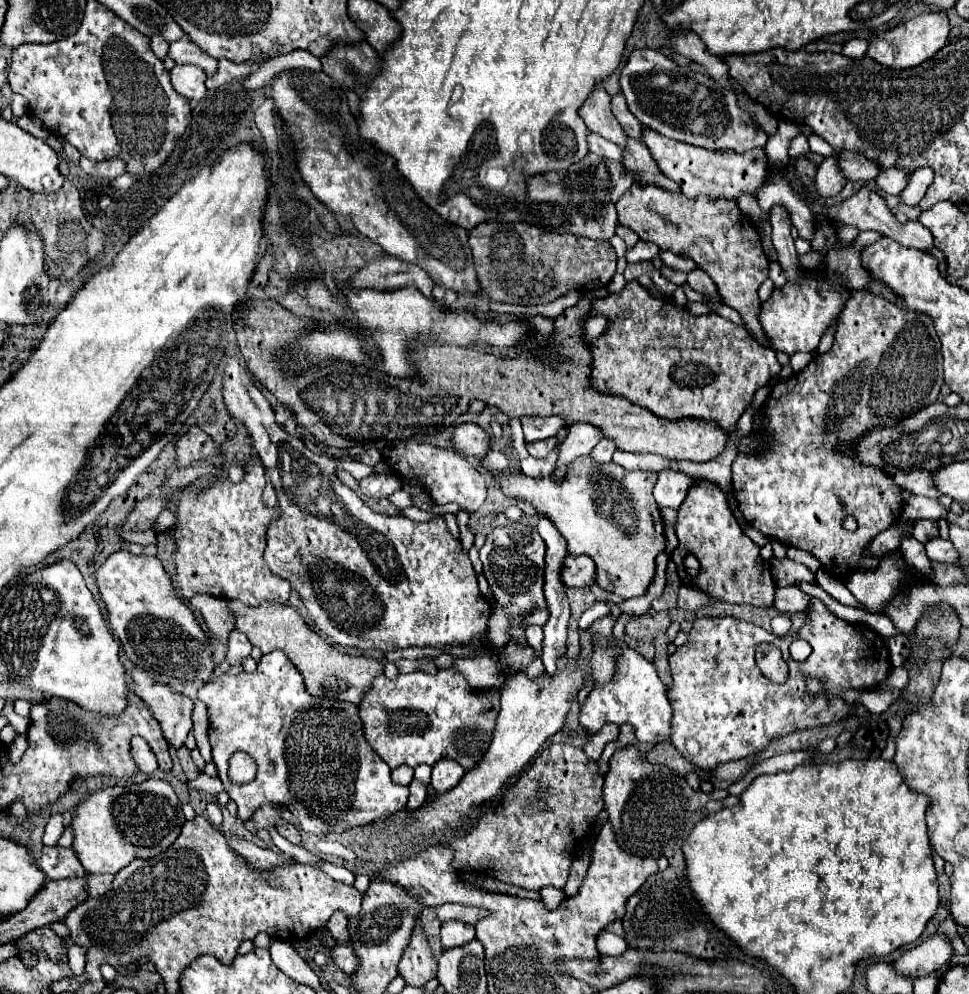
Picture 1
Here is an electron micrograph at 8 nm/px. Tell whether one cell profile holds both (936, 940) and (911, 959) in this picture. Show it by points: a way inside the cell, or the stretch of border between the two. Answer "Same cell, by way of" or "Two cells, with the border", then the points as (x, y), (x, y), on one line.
Same cell, by way of (923, 953)

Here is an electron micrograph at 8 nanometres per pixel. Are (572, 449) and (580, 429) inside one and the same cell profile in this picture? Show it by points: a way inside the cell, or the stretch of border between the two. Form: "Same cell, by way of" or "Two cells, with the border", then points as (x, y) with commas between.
Same cell, by way of (575, 439)

